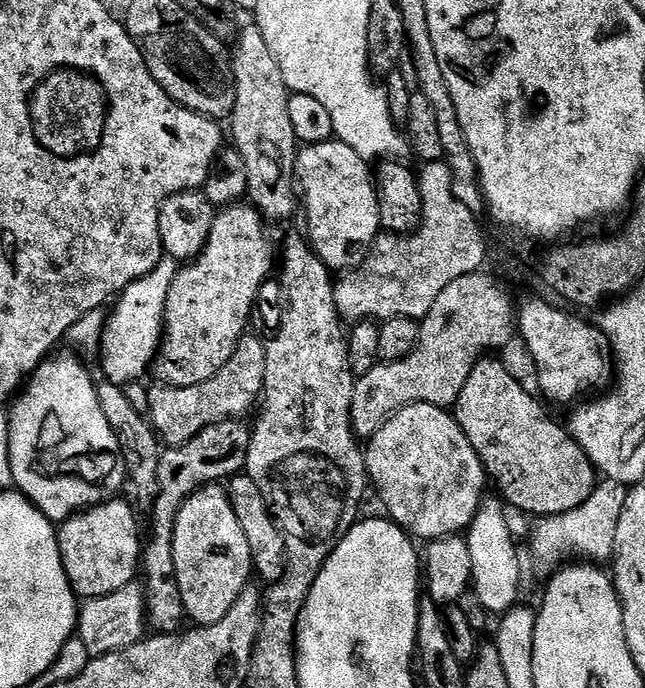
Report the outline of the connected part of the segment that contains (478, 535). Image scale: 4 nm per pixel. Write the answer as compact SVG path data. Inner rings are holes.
M485 499L481 503L480 511L472 519L471 526L466 529L472 563L471 587L475 589L486 610L497 614L509 612L511 608L517 607L519 600L516 599L522 595L518 570L520 552L518 547L516 548L515 538L512 537L507 514L509 515L505 505L499 499Z

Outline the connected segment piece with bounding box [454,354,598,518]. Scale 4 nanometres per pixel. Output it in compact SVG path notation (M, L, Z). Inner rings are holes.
M485 354L477 360L454 405L458 426L480 455L487 479L496 483L499 499L509 509L517 508L531 518L581 511L596 492L595 465L567 427L551 420L547 410L496 358Z

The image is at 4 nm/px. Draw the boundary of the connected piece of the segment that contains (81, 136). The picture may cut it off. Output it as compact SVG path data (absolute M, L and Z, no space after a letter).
M58 64L44 74L34 100L38 136L46 146L60 154L74 154L94 146L108 132L114 114L114 100L106 80L92 68L80 64Z

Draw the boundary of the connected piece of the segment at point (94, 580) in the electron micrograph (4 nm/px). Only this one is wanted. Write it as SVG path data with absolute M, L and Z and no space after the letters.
M107 507L67 533L68 573L77 601L109 597L137 579L142 551L142 524L136 521L130 509L122 507Z

